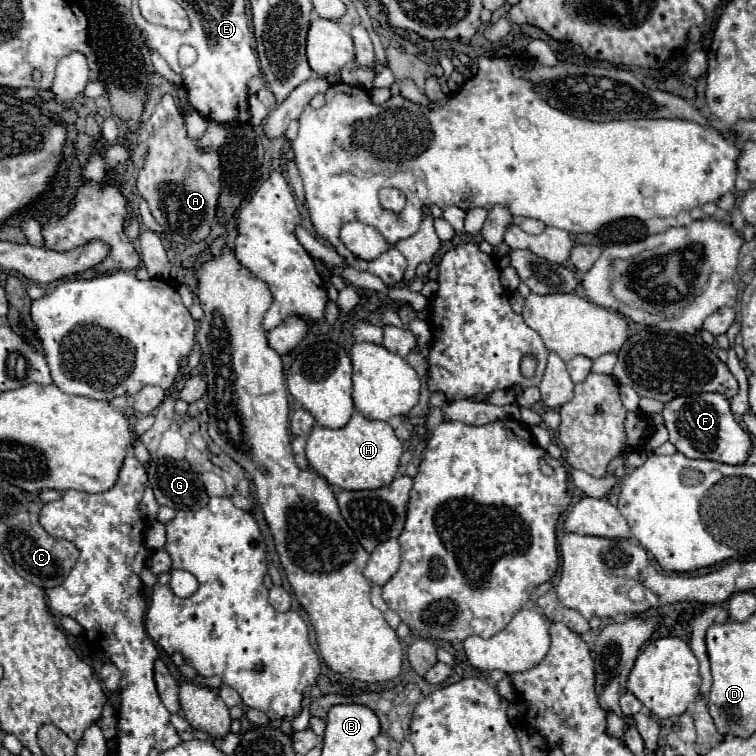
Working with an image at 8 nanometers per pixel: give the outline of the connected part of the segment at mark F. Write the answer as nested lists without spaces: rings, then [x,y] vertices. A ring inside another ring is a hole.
[[[718,392],[678,396],[664,404],[662,416],[670,434],[670,442],[686,458],[708,458],[726,464],[744,464],[752,450],[748,432],[744,432],[742,426],[734,420],[728,400]]]

